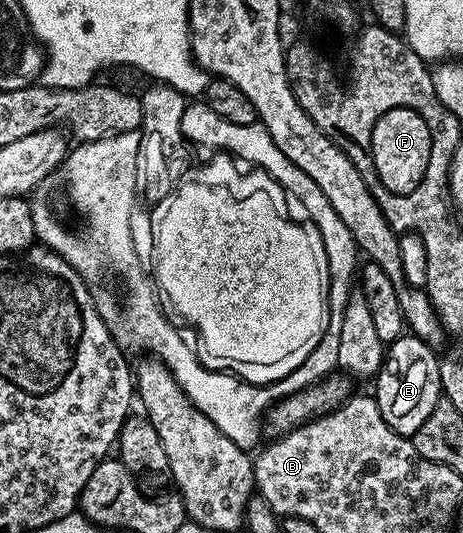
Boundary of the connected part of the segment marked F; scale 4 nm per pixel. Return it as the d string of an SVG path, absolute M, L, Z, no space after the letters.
M394 105L396 109L388 109L388 113L382 113L382 119L374 121L374 127L368 135L368 155L374 157L372 173L378 173L376 181L384 181L380 187L390 187L390 193L402 199L410 199L412 195L420 193L420 179L424 171L428 169L428 131L422 123L420 115L408 107L408 105Z

